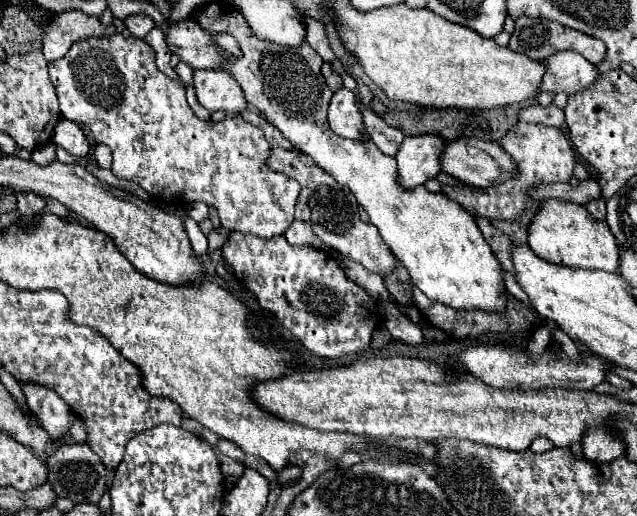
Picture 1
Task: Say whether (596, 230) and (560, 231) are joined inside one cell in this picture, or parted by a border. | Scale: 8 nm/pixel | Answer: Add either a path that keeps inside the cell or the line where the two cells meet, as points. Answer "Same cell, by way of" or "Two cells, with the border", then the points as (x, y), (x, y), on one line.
Same cell, by way of (578, 237)

